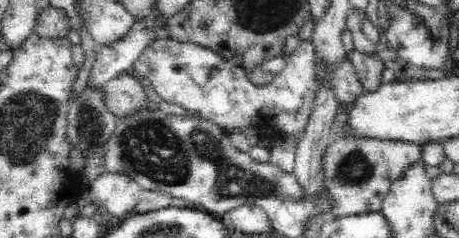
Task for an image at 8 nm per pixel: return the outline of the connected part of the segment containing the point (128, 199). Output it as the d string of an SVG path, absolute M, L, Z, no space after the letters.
M107 171L91 182L90 190L107 211L115 217L129 214L141 198L142 188L129 175Z

